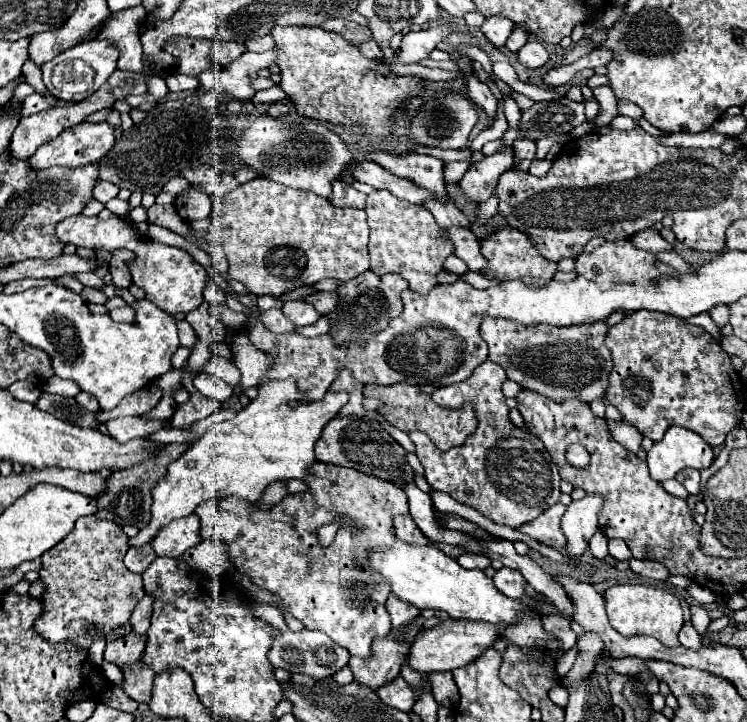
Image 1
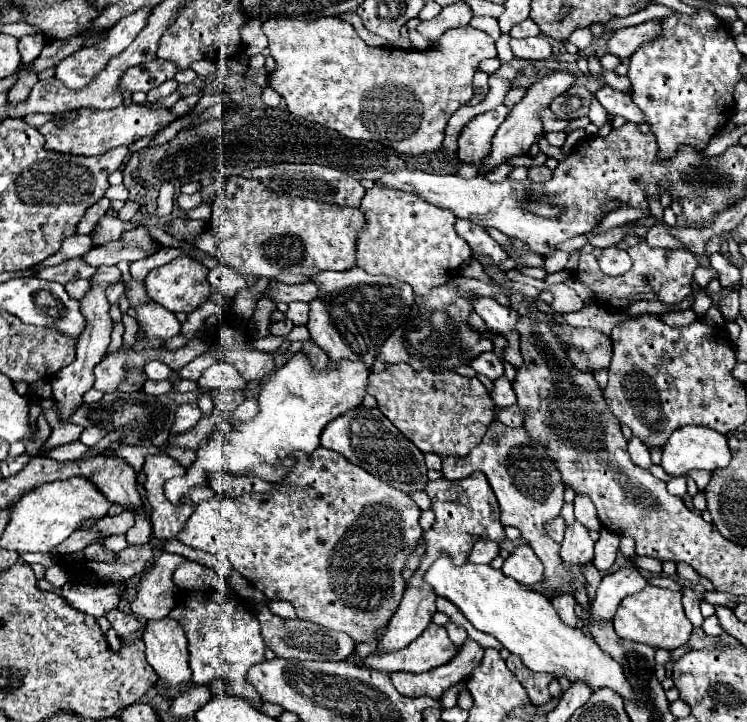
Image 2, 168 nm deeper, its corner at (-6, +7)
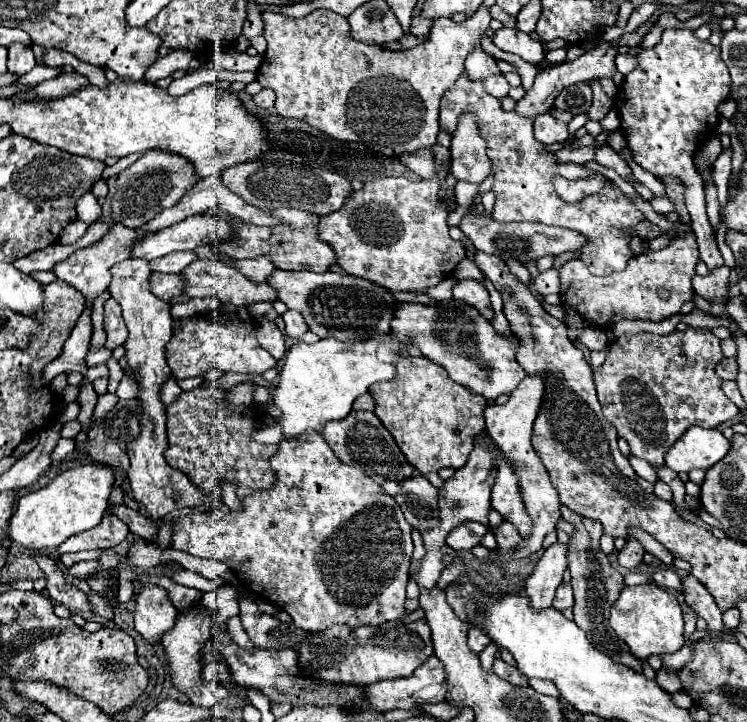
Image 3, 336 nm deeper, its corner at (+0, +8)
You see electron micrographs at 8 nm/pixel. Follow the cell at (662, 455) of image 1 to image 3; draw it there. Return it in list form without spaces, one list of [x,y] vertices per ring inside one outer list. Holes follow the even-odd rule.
[[[691,427],[665,455],[665,465],[677,473],[709,469],[725,457],[729,441],[719,429]]]

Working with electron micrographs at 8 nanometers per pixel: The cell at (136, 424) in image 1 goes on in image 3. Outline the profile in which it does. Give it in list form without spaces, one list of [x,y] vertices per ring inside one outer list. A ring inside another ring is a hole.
[[[59,439],[59,443],[57,443],[57,447],[51,451],[51,459],[57,463],[57,461],[63,461],[69,453],[71,453],[71,449],[75,447],[75,441],[71,441],[71,439]]]

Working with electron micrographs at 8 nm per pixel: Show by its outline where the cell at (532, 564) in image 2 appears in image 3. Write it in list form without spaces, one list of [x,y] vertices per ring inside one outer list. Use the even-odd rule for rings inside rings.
[[[503,519],[503,523],[497,529],[493,529],[493,535],[499,543],[497,551],[503,555],[511,553],[517,547],[517,543],[521,541],[521,535],[517,535],[517,527],[513,527],[513,523],[507,523],[507,519]]]

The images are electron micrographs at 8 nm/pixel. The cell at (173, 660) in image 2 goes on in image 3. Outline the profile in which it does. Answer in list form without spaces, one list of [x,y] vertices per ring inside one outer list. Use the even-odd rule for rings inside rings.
[[[143,585],[135,597],[135,631],[151,645],[161,641],[161,635],[175,625],[177,609],[169,601],[163,587]]]

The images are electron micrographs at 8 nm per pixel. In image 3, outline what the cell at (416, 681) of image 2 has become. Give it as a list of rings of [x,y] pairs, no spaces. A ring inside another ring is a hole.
[[[471,627],[469,629],[469,647],[471,647],[471,651],[473,653],[481,653],[483,651],[483,647],[485,645],[489,645],[491,643],[491,639],[489,639],[489,635],[481,629],[481,627]]]

